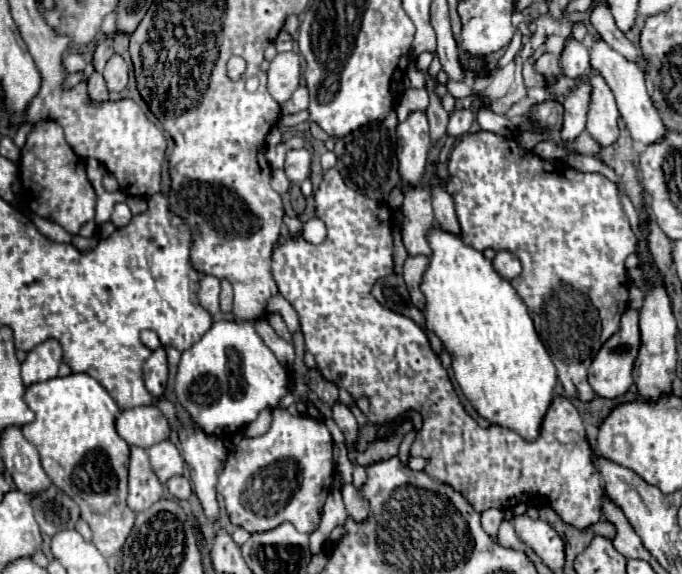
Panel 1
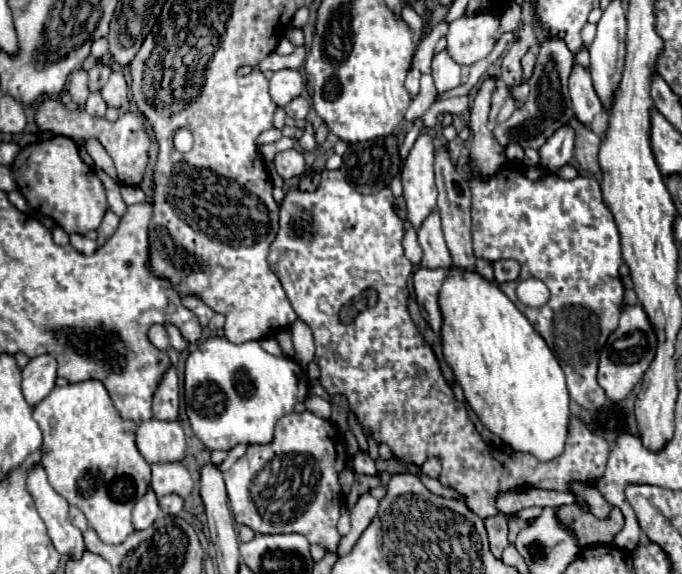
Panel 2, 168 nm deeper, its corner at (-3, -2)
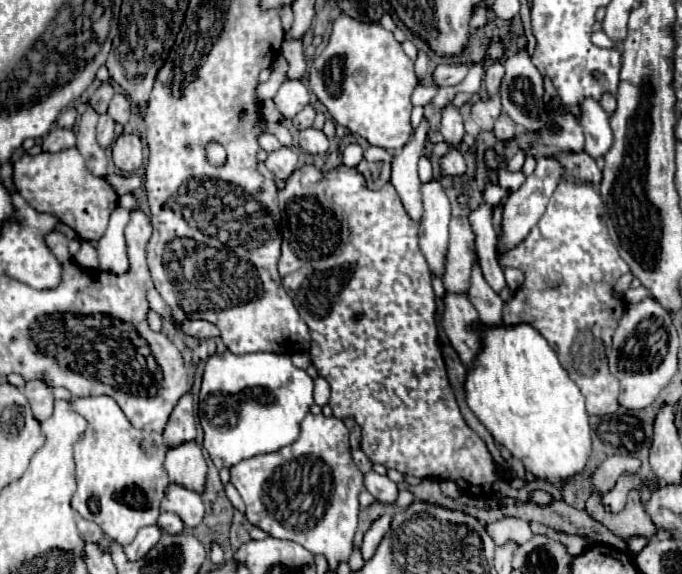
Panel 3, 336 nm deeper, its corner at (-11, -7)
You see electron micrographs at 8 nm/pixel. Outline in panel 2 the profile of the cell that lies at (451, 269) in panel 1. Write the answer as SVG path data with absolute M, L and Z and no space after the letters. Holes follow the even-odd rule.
M457 268L449 270L449 276L441 288L439 304L443 312L441 336L445 360L449 362L455 380L463 388L469 406L483 426L513 450L533 454L537 460L547 462L561 456L569 432L571 398L559 362L529 320L515 308L497 284L483 280L477 272L459 272Z

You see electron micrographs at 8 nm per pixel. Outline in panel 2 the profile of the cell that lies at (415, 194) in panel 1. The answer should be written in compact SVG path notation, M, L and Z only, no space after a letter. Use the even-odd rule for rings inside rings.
M433 212L423 222L417 236L419 236L419 244L423 248L423 260L421 260L423 268L445 268L447 270L453 266L449 248L447 248L445 238L443 238L441 218L437 212Z

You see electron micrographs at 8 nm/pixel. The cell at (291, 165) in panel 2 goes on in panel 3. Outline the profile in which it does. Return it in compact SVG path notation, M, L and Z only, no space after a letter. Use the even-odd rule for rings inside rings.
M281 147L279 151L273 151L267 157L267 169L279 179L289 179L297 169L297 163L299 163L299 157L289 147Z

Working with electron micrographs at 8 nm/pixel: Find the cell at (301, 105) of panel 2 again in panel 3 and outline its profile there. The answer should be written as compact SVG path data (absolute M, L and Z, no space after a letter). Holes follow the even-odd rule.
M307 105L303 111L299 111L299 113L295 115L293 123L295 123L297 129L307 129L307 127L313 125L313 119L315 119L315 109L313 109L311 105Z

